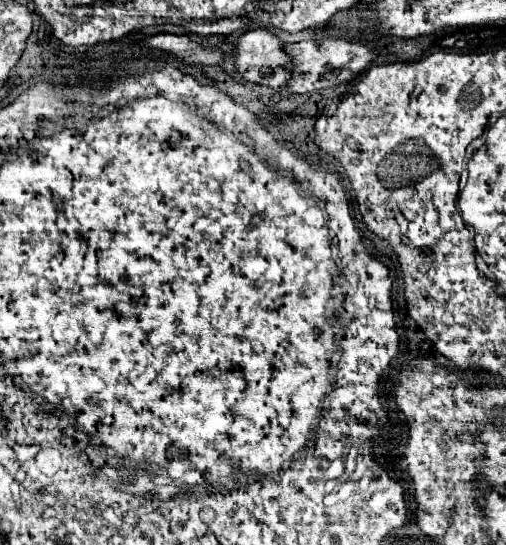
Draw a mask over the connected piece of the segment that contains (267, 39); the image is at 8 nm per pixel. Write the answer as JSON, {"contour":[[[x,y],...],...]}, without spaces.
{"contour":[[[264,27],[246,31],[236,43],[236,69],[250,81],[268,87],[282,87],[290,79],[294,59],[286,55],[286,45]]]}

